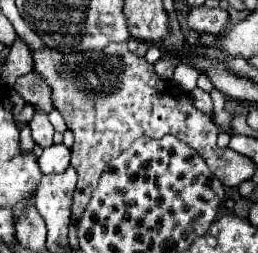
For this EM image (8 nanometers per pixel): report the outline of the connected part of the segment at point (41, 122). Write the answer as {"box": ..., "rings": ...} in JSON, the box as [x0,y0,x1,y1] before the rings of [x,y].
{"box":[29,112,55,148],"rings":[[[41,112],[35,114],[31,124],[29,124],[29,128],[31,128],[31,138],[33,138],[33,142],[37,146],[47,148],[47,146],[53,144],[53,132],[55,130],[53,130],[51,122],[47,120],[47,114],[41,114]]]}

